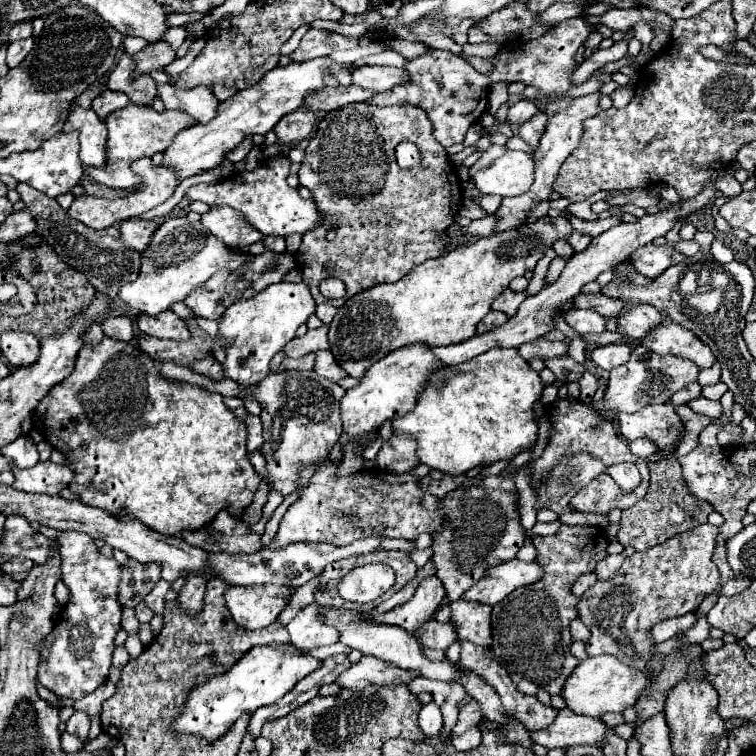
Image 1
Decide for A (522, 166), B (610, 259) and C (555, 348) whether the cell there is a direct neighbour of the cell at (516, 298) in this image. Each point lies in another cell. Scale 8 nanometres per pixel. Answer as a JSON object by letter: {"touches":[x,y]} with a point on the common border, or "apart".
{"A":"apart","B":{"touches":[518,307]},"C":"apart"}

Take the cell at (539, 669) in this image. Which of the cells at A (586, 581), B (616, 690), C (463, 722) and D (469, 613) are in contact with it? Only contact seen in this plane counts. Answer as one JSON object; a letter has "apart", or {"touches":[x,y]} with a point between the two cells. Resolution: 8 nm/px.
{"A":{"touches":[575,582]},"B":{"touches":[568,677]},"C":"apart","D":{"touches":[490,626]}}

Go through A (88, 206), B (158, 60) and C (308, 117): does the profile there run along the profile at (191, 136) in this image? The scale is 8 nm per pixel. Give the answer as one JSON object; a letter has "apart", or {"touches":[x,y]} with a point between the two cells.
{"A":{"touches":[171,171]},"B":"apart","C":{"touches":[287,114]}}

